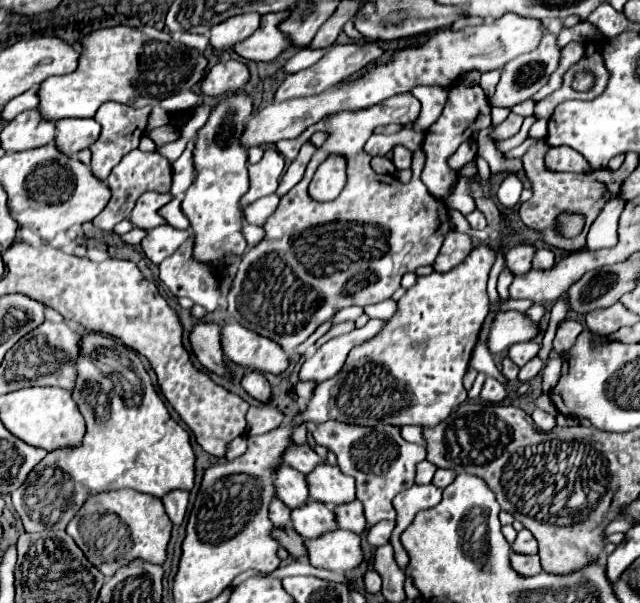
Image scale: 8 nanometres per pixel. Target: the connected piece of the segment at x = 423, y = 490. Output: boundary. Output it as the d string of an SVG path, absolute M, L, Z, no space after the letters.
M428 483L428 485L412 485L410 489L406 489L404 493L398 493L394 497L394 509L398 513L396 517L396 529L390 537L390 543L394 547L394 557L396 557L396 563L406 569L410 557L406 553L406 549L400 545L400 535L410 527L410 523L414 521L416 513L418 511L424 511L424 509L432 509L440 503L442 499L442 489Z

